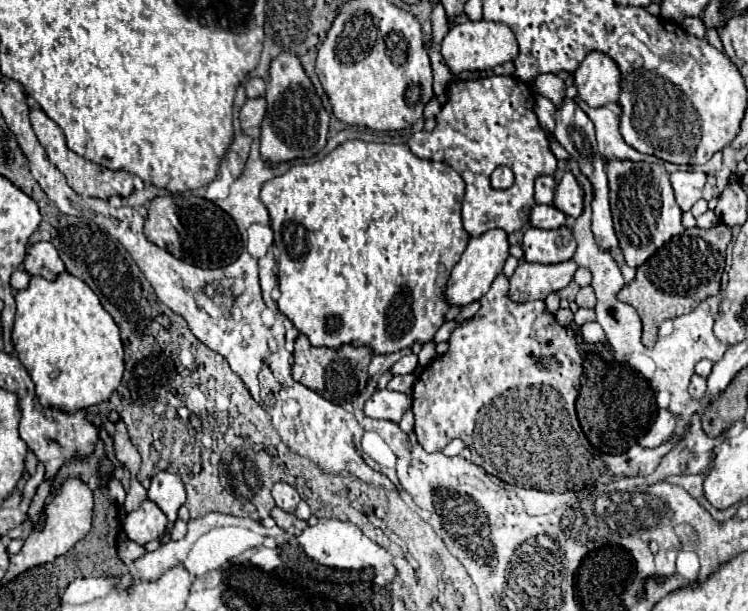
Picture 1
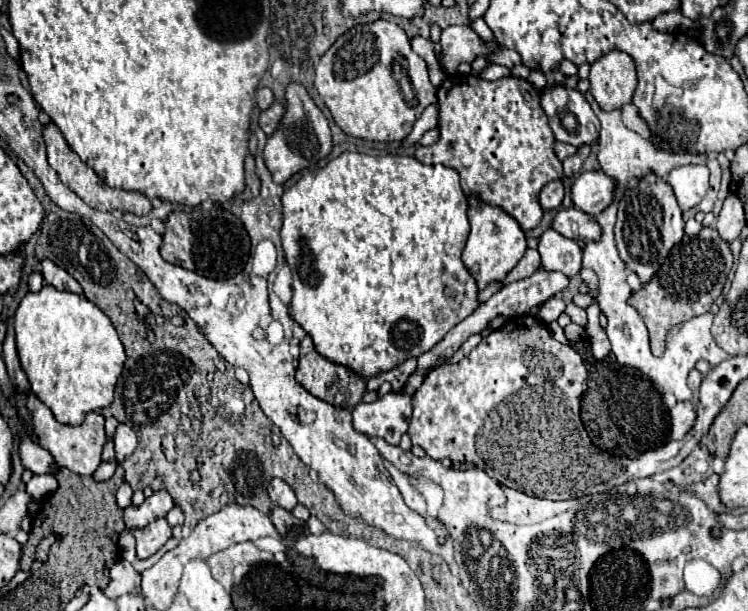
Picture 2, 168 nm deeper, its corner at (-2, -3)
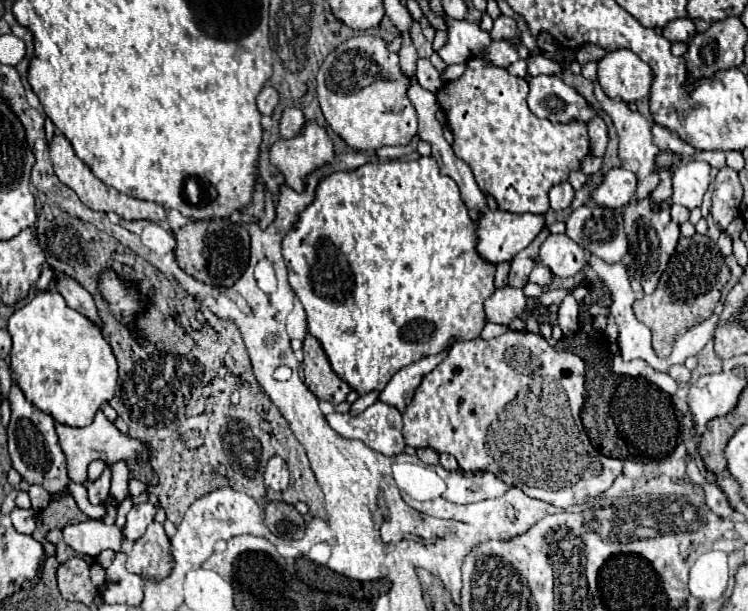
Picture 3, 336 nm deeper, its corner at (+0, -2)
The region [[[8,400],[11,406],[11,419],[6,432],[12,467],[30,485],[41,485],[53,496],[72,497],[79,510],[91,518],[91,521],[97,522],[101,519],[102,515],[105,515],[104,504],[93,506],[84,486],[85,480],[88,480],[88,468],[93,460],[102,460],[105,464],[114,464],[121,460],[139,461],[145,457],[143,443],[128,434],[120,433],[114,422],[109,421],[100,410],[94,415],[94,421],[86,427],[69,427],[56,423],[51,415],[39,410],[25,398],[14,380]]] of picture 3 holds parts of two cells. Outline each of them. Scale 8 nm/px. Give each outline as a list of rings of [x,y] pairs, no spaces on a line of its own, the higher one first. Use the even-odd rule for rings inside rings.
[[[14,380],[10,387],[8,400],[11,406],[11,419],[6,432],[12,467],[30,485],[41,485],[45,491],[53,496],[68,495],[72,497],[79,510],[91,518],[91,521],[97,522],[98,519],[101,519],[102,515],[105,515],[104,504],[93,506],[89,501],[86,486],[74,483],[69,478],[67,461],[58,443],[58,435],[54,426],[56,421],[53,420],[53,417],[30,403]]]
[[[98,410],[94,421],[86,427],[69,427],[61,423],[54,423],[58,435],[58,443],[67,461],[69,478],[74,483],[84,484],[88,480],[88,468],[93,460],[102,460],[105,464],[114,464],[117,461],[139,461],[145,457],[144,446],[139,439],[133,439],[128,434],[120,433],[114,422],[109,421],[105,414]]]

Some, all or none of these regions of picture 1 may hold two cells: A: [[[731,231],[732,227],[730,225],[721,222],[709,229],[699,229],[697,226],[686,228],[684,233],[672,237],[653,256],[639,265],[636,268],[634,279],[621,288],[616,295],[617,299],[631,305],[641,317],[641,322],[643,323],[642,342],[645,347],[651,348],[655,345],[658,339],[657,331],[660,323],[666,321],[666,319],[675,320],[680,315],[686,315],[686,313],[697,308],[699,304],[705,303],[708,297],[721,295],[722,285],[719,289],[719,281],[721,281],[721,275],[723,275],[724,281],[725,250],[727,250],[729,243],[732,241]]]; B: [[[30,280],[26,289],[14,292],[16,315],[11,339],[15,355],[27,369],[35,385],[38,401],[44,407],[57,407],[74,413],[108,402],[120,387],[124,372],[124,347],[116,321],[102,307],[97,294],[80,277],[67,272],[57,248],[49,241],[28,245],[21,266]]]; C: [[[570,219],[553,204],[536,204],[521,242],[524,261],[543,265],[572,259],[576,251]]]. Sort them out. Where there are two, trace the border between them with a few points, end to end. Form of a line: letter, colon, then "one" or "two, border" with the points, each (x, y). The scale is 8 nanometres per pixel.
A: one
B: two, border (65, 270), (62, 270), (50, 280), (43, 276), (30, 276)
C: two, border (529, 225), (545, 229), (568, 225)

